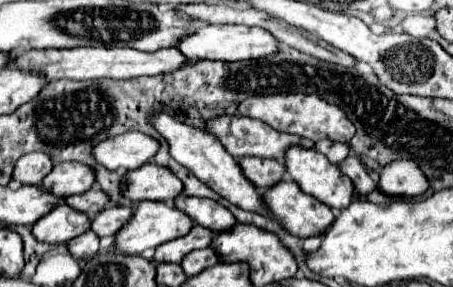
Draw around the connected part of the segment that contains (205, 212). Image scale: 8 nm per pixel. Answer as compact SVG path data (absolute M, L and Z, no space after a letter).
M179 194L173 198L173 206L179 208L181 212L185 212L189 218L193 218L193 222L197 222L199 226L205 226L213 232L227 230L229 226L233 226L237 222L225 206L221 206L219 202L215 202L211 198Z

